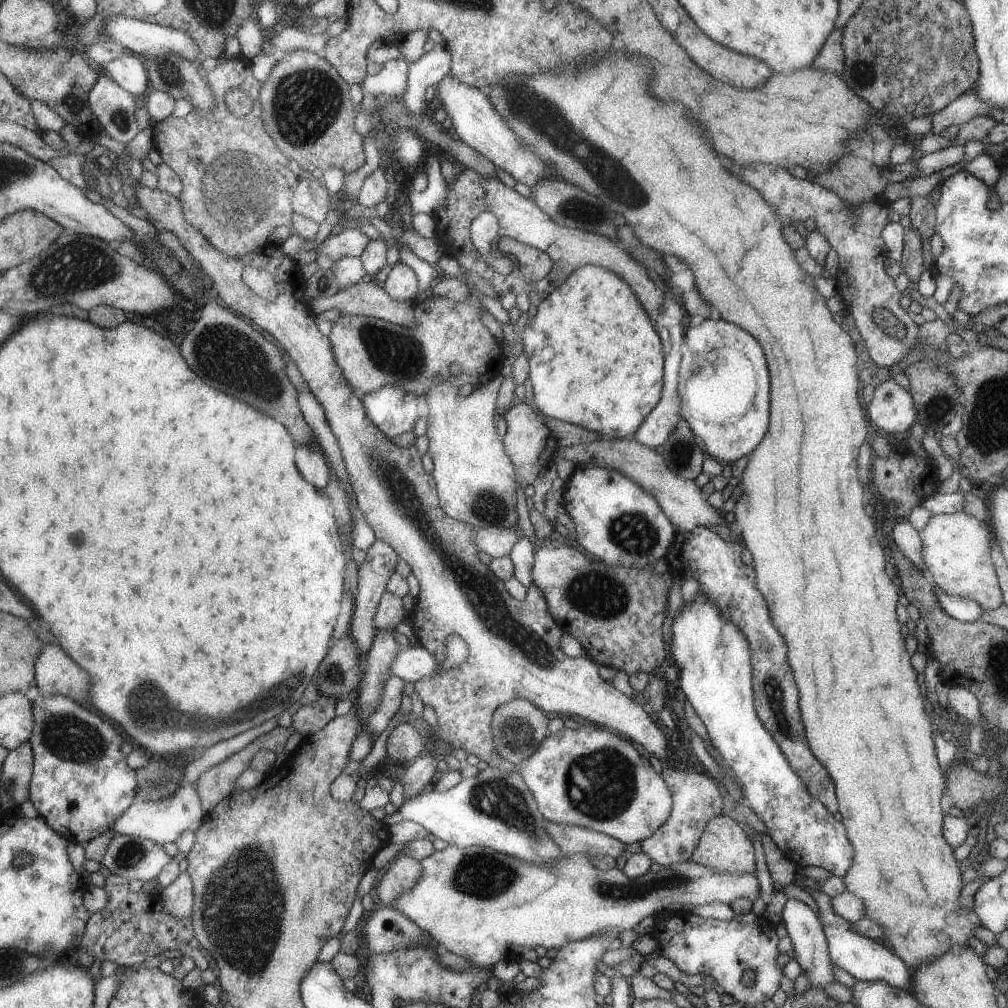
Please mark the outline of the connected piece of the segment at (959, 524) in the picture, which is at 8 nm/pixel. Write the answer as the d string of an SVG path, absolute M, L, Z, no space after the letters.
M963 510L932 515L919 535L926 573L933 576L938 588L949 595L976 601L986 611L1004 604L998 570L990 560L990 528L984 522L968 516Z

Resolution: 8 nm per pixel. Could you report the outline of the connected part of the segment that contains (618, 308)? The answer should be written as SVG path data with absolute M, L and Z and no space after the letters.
M596 265L582 266L537 307L536 318L526 324L523 348L529 358L534 405L540 413L602 434L604 438L632 436L653 412L665 388L664 354L652 320L636 293L620 276Z

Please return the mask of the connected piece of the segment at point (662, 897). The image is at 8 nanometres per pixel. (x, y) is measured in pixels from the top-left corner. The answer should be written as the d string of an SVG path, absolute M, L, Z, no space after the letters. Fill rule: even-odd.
M449 845L421 860L424 867L421 880L395 899L391 908L398 909L411 921L417 922L421 929L436 938L443 950L464 956L478 969L490 969L504 959L518 960L524 946L559 949L565 942L584 940L602 931L633 929L646 916L665 912L666 906L673 902L698 906L712 901L730 904L742 897L756 901L759 897L760 884L756 875L719 873L690 860L661 867L657 873L648 871L630 878L624 870L601 871L591 863L590 857L587 853L563 854L558 861L547 861L538 866L491 848Z

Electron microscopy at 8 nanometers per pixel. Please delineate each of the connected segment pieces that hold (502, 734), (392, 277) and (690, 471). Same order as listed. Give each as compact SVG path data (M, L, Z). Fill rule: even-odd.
M514 699L500 705L494 712L491 733L496 750L516 768L540 746L541 740L548 734L549 719L546 713L526 699Z
M397 262L389 272L384 286L390 298L397 301L413 301L418 292L418 278L411 267Z
M674 428L668 440L660 448L661 457L674 474L695 481L702 472L702 464L708 454L700 438L689 431Z

